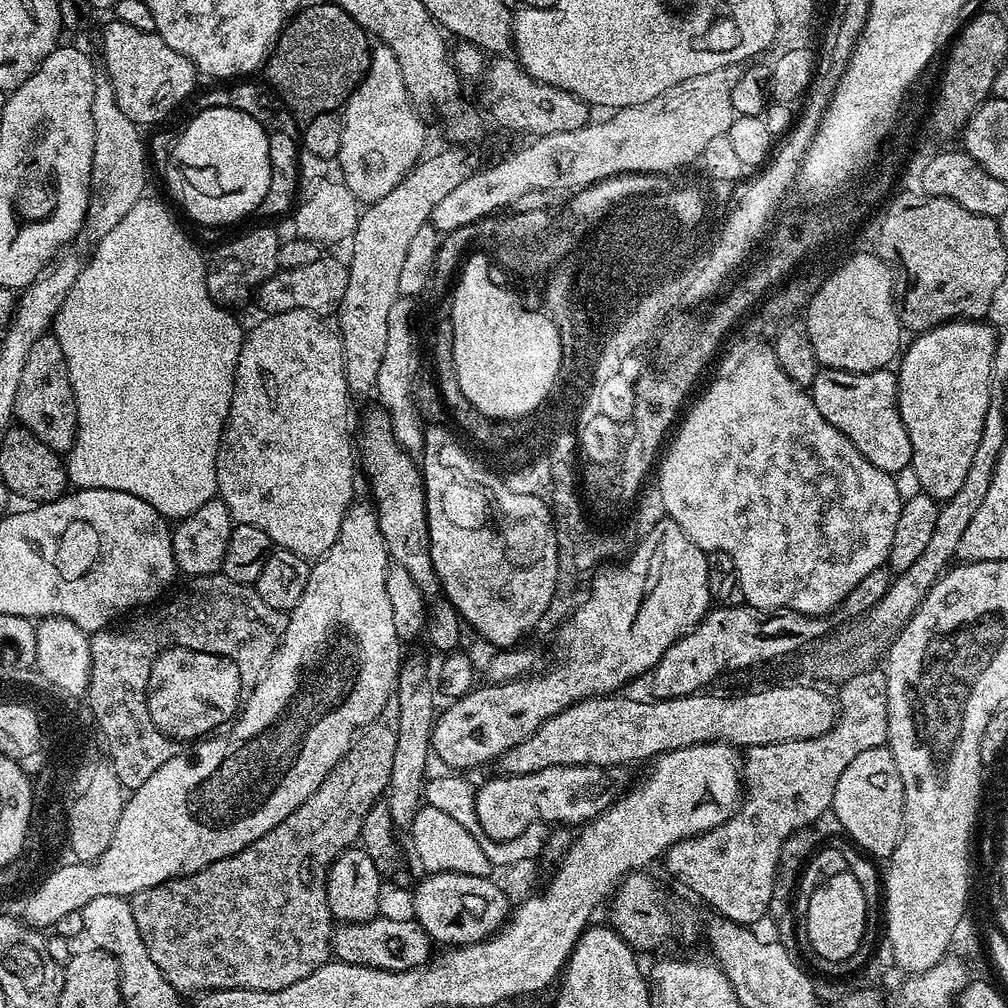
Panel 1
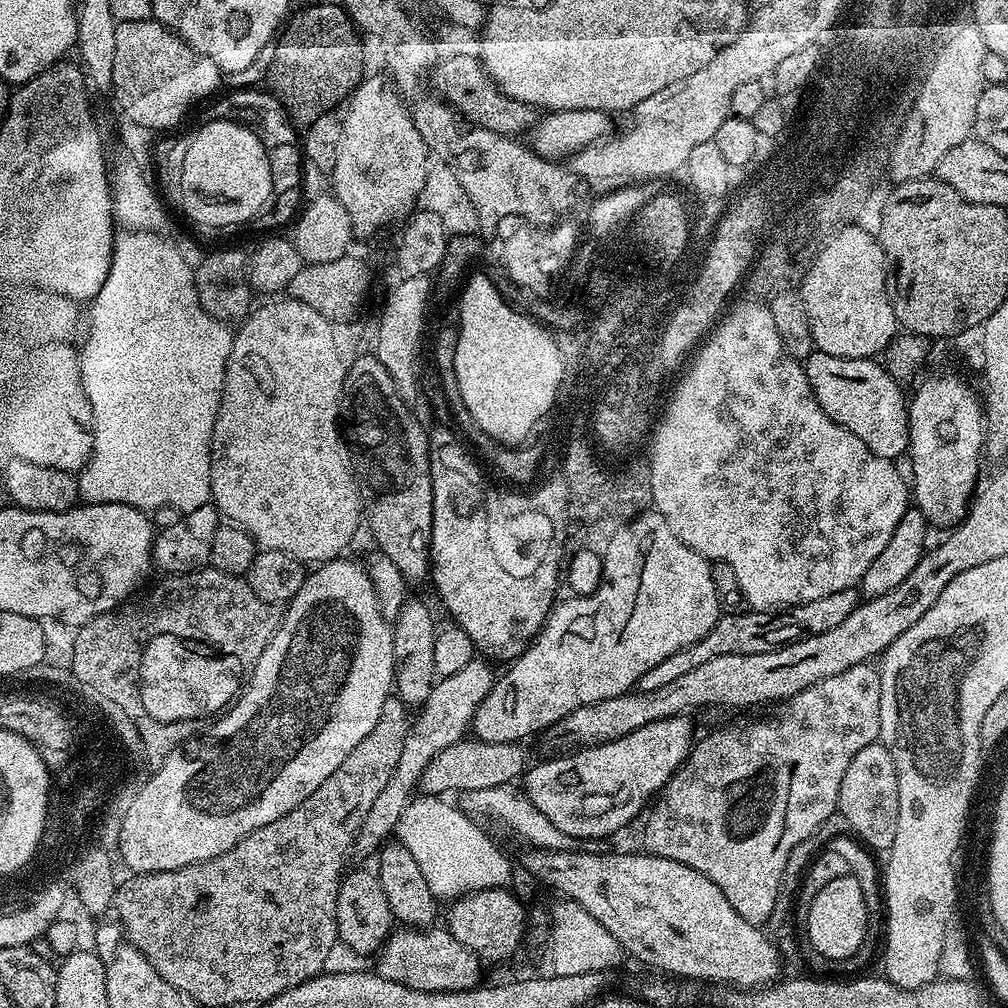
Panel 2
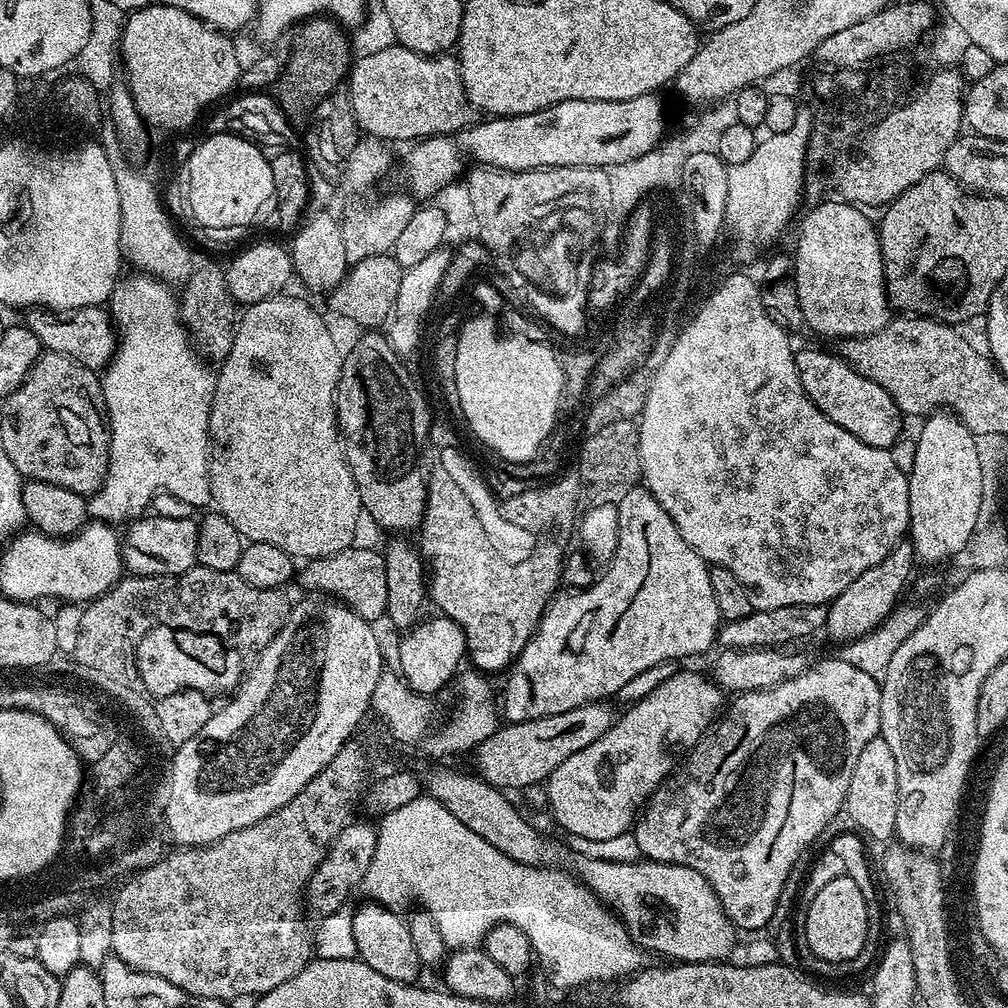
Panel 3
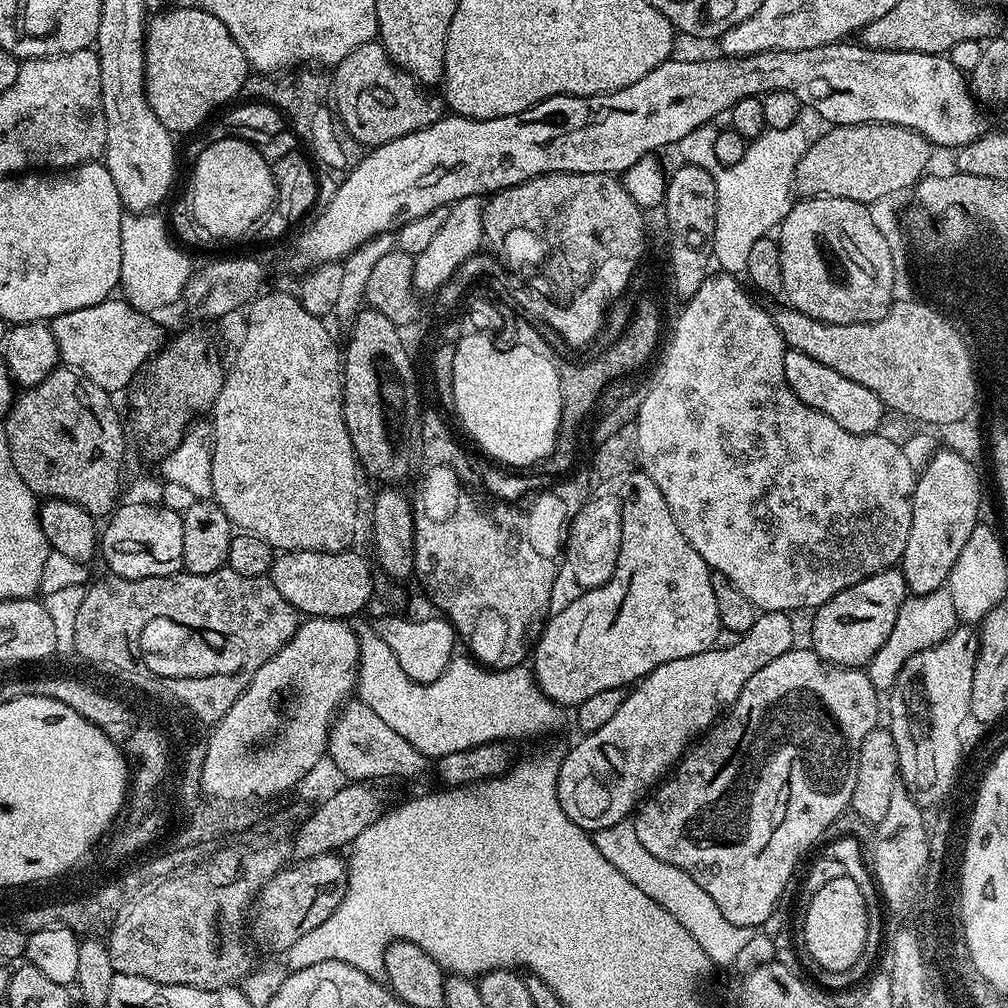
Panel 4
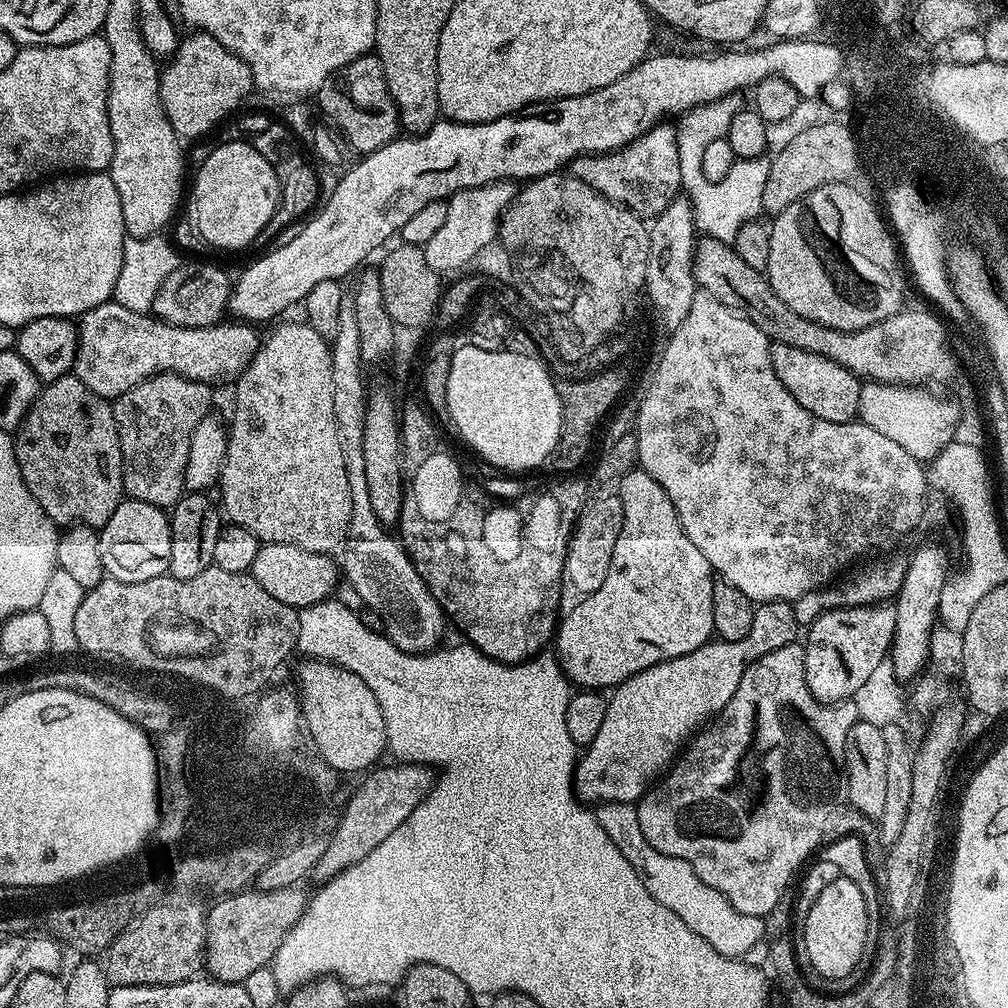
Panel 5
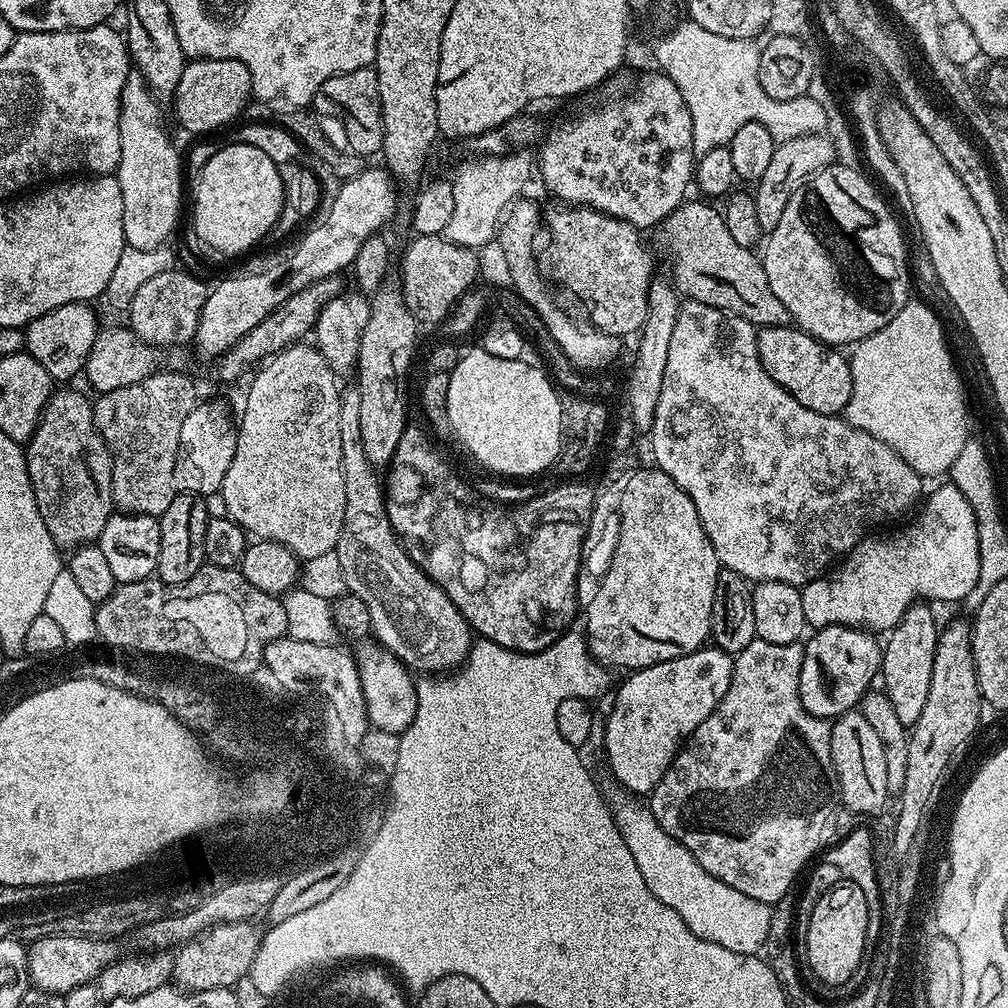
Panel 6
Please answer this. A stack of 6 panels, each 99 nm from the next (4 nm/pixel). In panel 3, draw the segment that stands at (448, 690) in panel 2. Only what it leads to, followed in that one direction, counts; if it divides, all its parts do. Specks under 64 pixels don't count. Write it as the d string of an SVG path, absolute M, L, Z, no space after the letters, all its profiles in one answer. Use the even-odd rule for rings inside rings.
M348 823L338 834L338 838L334 838L326 858L322 858L322 862L310 878L306 893L306 908L311 915L313 912L316 918L323 918L341 911L347 905L344 903L351 898L352 891L363 885L366 870L370 870L370 862L374 862L377 825L356 823Z

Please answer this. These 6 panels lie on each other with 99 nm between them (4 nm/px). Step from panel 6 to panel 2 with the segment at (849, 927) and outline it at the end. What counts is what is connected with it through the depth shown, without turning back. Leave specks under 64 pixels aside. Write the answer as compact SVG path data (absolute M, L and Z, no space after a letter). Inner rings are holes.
M849 875L827 883L818 894L814 894L808 906L806 921L811 951L836 961L850 958L850 954L862 946L868 929L868 907L862 898L862 886L858 886L858 878Z

